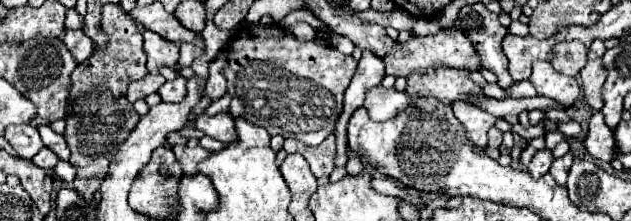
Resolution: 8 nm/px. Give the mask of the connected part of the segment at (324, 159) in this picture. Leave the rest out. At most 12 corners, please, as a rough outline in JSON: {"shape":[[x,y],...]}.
{"shape":[[335,136],[319,146],[285,140],[285,152],[301,154],[315,178],[333,172]]}

